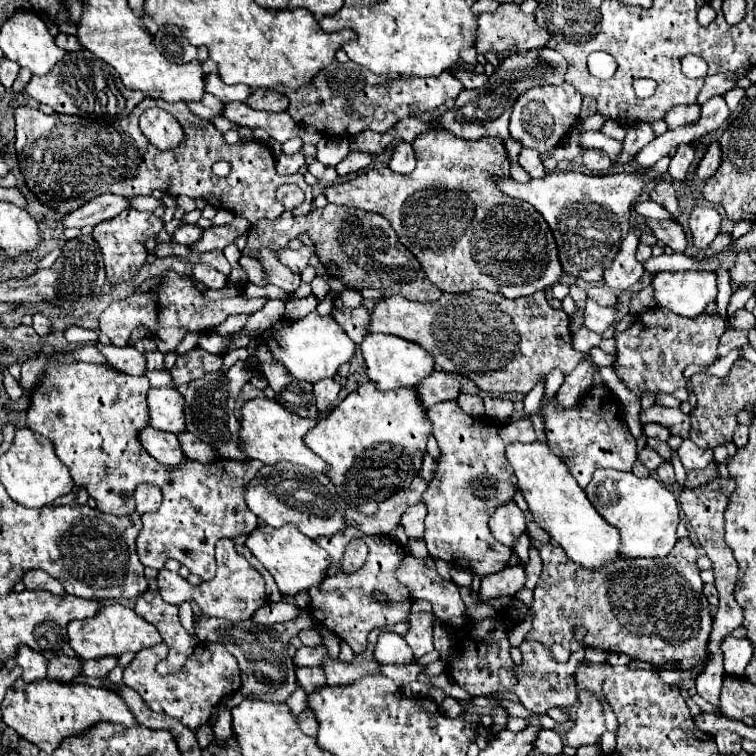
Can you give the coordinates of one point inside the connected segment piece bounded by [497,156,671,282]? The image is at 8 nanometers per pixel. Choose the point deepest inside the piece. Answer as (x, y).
(589, 215)

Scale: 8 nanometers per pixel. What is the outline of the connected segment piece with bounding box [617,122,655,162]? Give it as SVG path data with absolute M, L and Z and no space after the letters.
M643 122L643 124L631 126L625 140L623 140L623 152L621 152L621 158L617 162L629 162L631 156L637 150L641 150L643 146L647 146L651 140L655 140L655 132L653 132L651 124Z

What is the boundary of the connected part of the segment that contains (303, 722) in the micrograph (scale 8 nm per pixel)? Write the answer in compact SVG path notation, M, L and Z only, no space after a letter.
M305 710L301 716L297 716L297 720L299 720L299 728L301 728L301 732L303 734L307 734L307 736L317 736L317 730L319 730L319 722L315 720L315 712L311 712L311 710Z

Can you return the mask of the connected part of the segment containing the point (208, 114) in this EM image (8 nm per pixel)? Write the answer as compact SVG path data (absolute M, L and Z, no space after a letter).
M205 94L203 100L199 100L199 102L191 102L189 108L193 114L197 114L199 118L205 118L205 120L213 120L223 114L223 102L217 96L209 96L209 94Z

